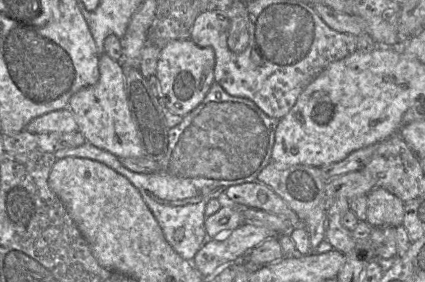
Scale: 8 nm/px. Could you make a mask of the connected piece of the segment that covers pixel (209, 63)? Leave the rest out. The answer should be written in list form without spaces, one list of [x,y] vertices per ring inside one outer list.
[[[190,39],[169,42],[160,52],[155,79],[158,82],[162,107],[175,115],[185,116],[194,110],[205,98],[214,80],[215,53],[211,47],[199,47]]]

